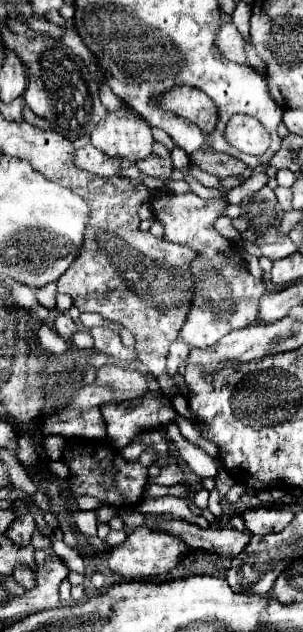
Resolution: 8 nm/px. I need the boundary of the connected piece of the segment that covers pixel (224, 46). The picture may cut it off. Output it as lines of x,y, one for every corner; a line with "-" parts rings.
224,21
220,25
214,45
226,59
230,59
234,63
246,63
242,35
238,33
238,29
236,29
236,25
232,21

